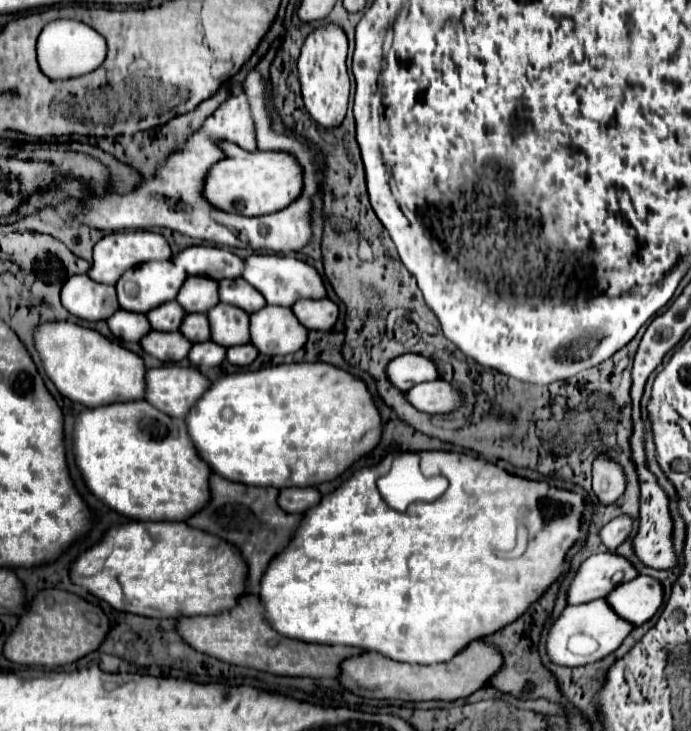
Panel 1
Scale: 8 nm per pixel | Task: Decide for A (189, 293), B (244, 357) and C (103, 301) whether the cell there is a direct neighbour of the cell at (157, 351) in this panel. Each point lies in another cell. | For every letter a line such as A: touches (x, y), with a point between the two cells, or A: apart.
A: apart
B: apart
C: apart

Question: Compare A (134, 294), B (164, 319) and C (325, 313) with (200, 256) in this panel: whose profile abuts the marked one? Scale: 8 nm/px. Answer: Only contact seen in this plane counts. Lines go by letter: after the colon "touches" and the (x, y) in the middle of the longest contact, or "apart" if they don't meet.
A: touches (179, 266)
B: apart
C: apart

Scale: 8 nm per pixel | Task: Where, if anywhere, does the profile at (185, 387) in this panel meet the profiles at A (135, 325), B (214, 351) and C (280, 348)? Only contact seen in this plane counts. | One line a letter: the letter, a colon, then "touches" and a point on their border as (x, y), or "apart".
A: apart
B: touches (196, 367)
C: apart

